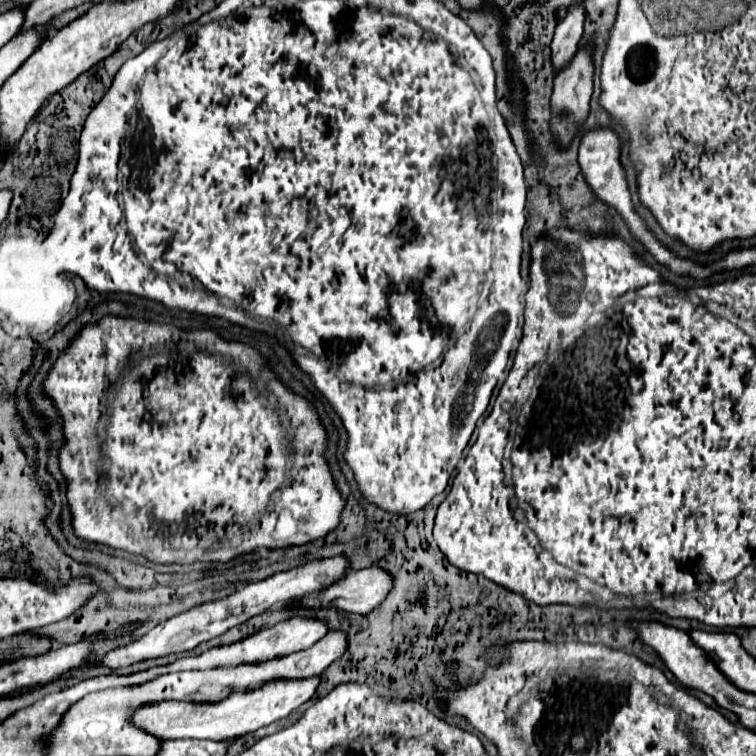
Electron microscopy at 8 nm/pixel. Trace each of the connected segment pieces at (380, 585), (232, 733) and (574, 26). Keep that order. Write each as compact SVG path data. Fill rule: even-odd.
M369 567L369 569L361 569L361 571L351 571L347 575L343 575L339 581L331 583L329 587L321 589L319 595L315 597L301 597L299 601L293 601L289 605L297 605L297 607L305 607L305 609L327 609L327 607L335 607L339 611L347 611L347 613L359 613L359 615L367 615L371 613L389 593L393 579L389 577L389 573L383 573L383 569L377 567Z
M311 677L305 681L273 681L263 685L257 691L249 693L231 693L225 701L217 705L185 705L185 701L163 701L157 705L145 705L137 709L135 719L137 725L149 729L149 733L157 733L163 739L211 739L225 741L231 737L243 737L259 727L271 725L273 721L285 719L303 703L307 703L319 685L319 677Z
M577 1L567 9L567 15L555 27L555 37L551 43L551 59L555 71L569 63L573 51L577 53L577 45L583 35L583 23L585 23L585 7L581 1Z

